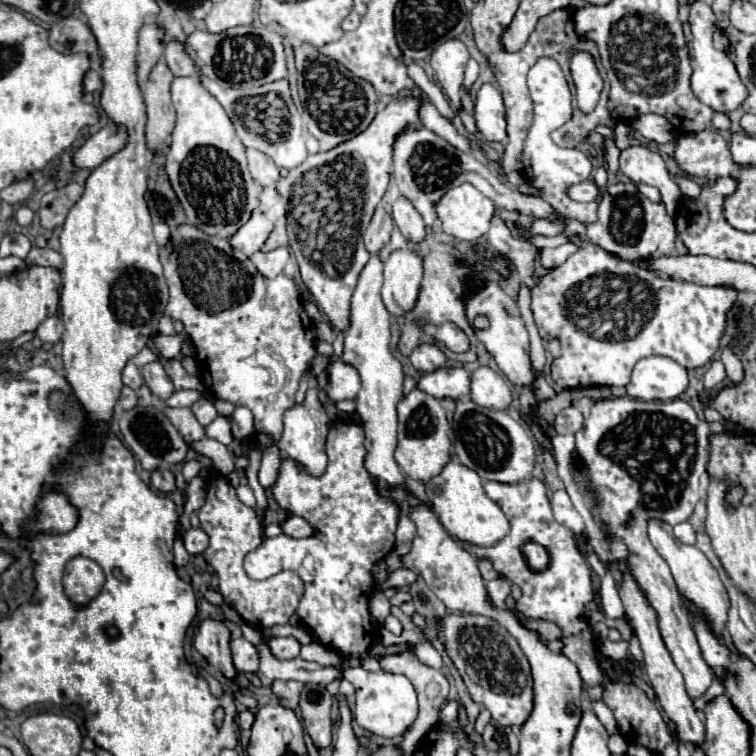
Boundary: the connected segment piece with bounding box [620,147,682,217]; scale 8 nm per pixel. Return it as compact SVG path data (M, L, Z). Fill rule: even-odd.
M628 147L620 155L620 171L634 183L646 183L658 187L668 215L670 217L676 215L682 193L674 183L674 179L668 175L666 163L658 153L650 151L648 147Z

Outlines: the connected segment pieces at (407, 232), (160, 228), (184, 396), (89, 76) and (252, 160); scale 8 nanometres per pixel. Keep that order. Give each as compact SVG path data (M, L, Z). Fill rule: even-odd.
M398 199L394 203L394 221L400 229L400 233L412 243L412 245L420 245L426 237L426 229L422 223L422 217L418 215L418 211L414 211L414 207L410 207L410 203L406 203L406 199Z
M156 223L154 225L154 237L156 237L156 243L160 247L164 247L170 241L170 227L166 227L166 223Z
M183 390L174 392L174 399L168 399L166 405L168 407L190 407L192 403L196 403L202 395L196 390Z
M88 71L88 73L86 73L86 77L84 77L84 91L90 91L90 93L100 91L102 85L104 85L104 83L102 83L100 73L96 73L96 71Z
M248 149L248 167L252 177L262 185L274 185L280 177L274 161L256 149Z

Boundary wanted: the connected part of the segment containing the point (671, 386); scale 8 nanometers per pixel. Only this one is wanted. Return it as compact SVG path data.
M646 357L636 363L626 391L640 401L676 399L688 385L688 373L666 357Z

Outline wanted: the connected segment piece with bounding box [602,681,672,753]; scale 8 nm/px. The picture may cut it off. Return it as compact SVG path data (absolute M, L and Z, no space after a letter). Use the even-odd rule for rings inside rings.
M606 681L604 683L604 697L602 701L612 709L620 733L624 735L624 739L628 743L634 745L642 745L646 749L650 749L652 753L660 753L668 743L672 743L672 733L666 727L666 721L662 719L660 711L656 709L656 705L646 697L646 693L642 689L638 689L636 685L624 685L624 683L612 683Z

